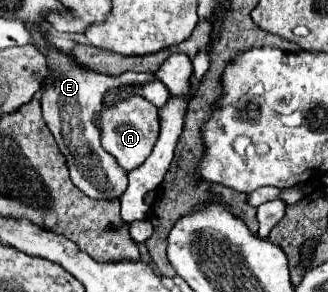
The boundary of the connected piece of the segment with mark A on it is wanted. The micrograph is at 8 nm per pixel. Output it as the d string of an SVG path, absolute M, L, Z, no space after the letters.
M139 94L127 96L123 100L115 100L111 106L105 106L99 114L95 114L95 122L101 130L103 148L117 160L123 170L133 170L141 164L153 150L153 144L159 136L159 114L157 108L149 100Z

